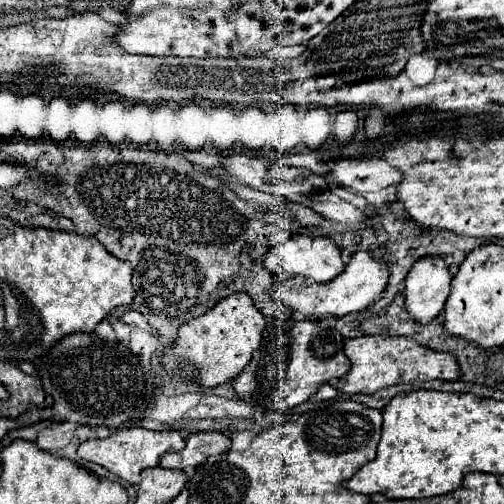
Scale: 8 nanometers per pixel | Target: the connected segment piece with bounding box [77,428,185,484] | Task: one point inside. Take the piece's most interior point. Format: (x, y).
(125, 453)

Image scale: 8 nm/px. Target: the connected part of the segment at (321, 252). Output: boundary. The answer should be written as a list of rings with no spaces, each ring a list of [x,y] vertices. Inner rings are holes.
[[[293,236],[285,240],[283,244],[275,246],[263,260],[265,268],[275,276],[281,272],[289,272],[291,276],[303,276],[303,278],[313,278],[317,282],[329,282],[337,274],[343,272],[343,262],[341,262],[341,252],[339,248],[327,238],[327,236]]]

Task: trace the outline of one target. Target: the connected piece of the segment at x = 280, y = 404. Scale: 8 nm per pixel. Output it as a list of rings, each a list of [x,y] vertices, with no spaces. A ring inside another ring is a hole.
[[[279,320],[265,328],[261,346],[253,352],[247,368],[233,380],[235,394],[249,398],[263,410],[285,412],[307,402],[321,384],[343,378],[351,364],[343,354],[343,336],[337,330],[321,330],[317,322]]]

